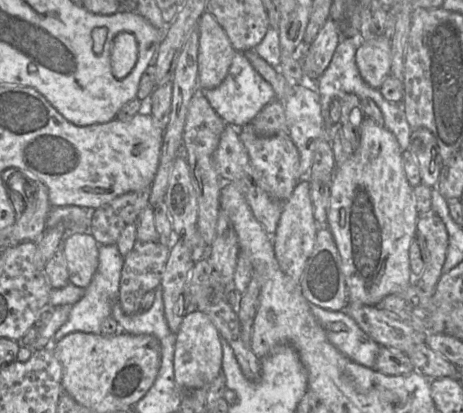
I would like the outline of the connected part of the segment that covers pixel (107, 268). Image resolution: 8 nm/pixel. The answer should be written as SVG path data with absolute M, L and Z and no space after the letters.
M116 244L99 245L99 264L93 279L83 297L72 305L68 320L55 333L52 343L55 344L72 332L100 333L102 322L111 316L112 306L118 301L123 263L124 257Z

